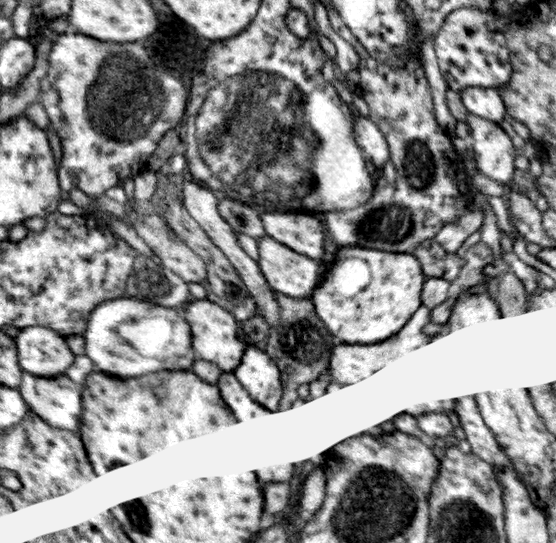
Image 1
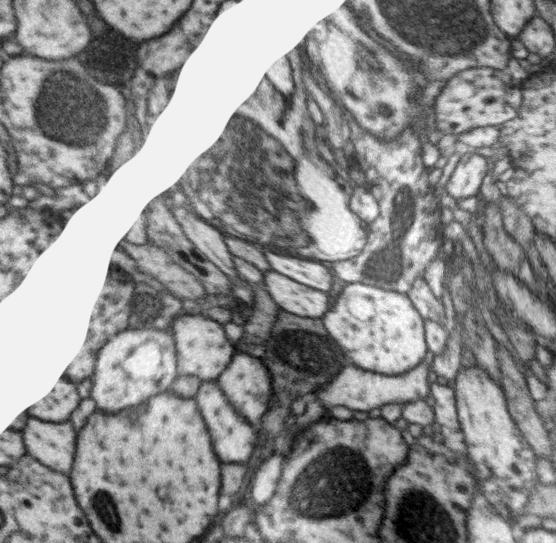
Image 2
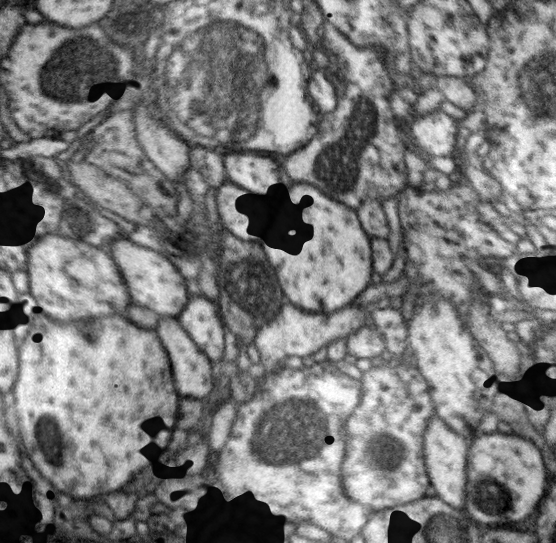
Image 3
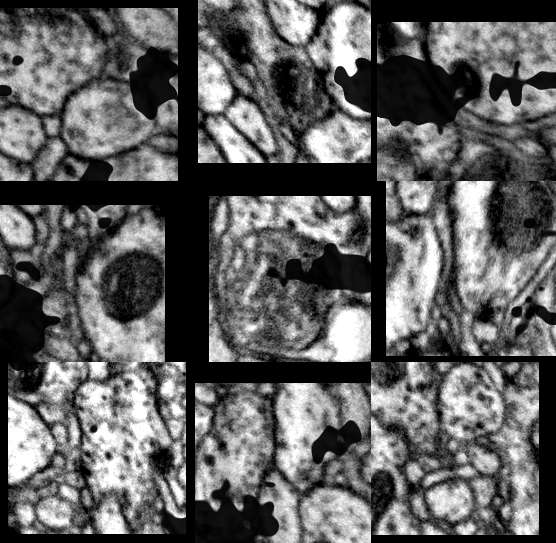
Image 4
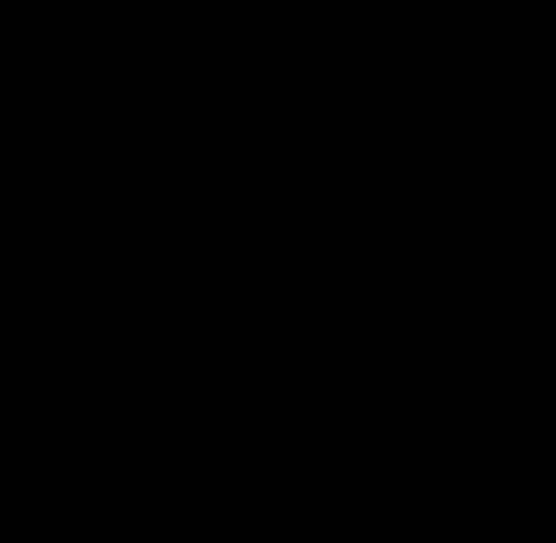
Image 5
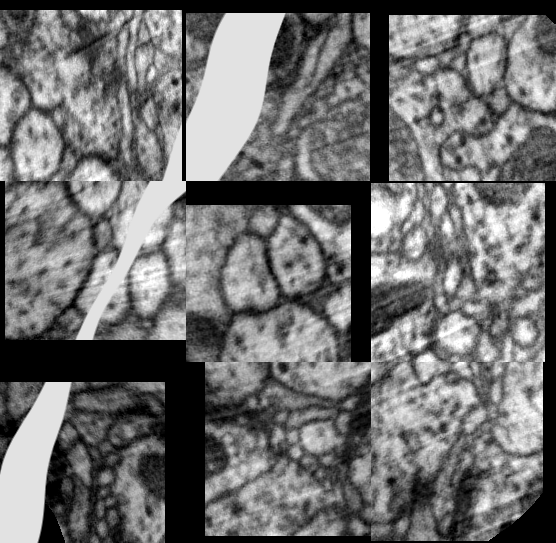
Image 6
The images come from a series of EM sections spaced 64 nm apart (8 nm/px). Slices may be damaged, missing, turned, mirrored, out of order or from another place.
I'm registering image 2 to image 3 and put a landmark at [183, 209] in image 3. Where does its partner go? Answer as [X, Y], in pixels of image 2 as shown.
[229, 284]

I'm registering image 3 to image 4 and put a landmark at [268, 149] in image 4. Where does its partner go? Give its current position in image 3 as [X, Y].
[215, 350]

